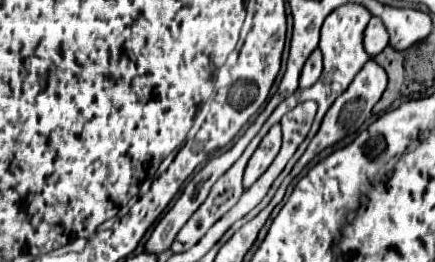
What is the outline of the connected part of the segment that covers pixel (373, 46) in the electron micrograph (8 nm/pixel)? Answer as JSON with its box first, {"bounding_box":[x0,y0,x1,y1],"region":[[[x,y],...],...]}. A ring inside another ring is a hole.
{"bounding_box":[363,17,389,57],"region":[[[373,17],[365,29],[365,35],[363,35],[363,45],[365,45],[365,51],[369,57],[375,57],[377,53],[381,53],[389,43],[389,35],[385,33],[385,27],[381,25],[381,19]]]}

